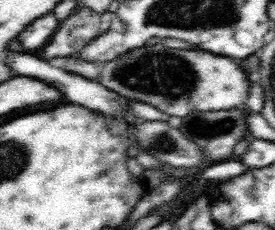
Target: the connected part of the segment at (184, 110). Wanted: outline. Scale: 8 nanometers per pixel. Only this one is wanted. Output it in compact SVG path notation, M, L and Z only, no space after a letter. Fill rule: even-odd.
M164 44L142 46L124 51L103 63L97 81L134 103L152 105L170 117L184 118L194 112L217 112L238 108L252 81L246 79L240 62L204 51L167 48Z

